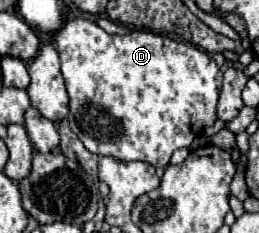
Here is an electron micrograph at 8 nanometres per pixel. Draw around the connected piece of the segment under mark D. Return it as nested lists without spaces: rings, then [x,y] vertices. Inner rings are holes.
[[[89,19],[63,23],[53,39],[71,97],[67,121],[71,131],[91,153],[111,155],[119,161],[143,161],[153,167],[167,167],[173,151],[189,147],[205,127],[215,123],[223,73],[217,63],[195,45],[139,29],[127,35],[109,35]]]

